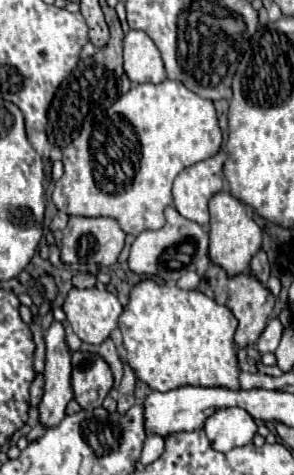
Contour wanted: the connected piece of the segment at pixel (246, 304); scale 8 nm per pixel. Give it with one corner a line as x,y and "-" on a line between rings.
209,262
209,268
207,268
205,276
201,278
197,290
203,292
205,296
213,298
217,304
227,306
235,314
235,318
239,320
239,326
235,330
235,344
237,346
249,346
249,344
257,342
257,338
261,336
261,332
267,324
267,318
269,318
273,306
275,306
275,296
251,272
229,276
215,262

